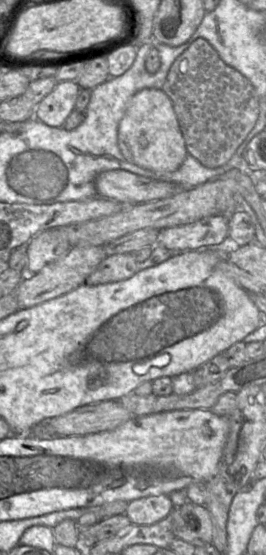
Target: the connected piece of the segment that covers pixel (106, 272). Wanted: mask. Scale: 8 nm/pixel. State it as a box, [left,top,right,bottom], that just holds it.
[85,254,138,285]

